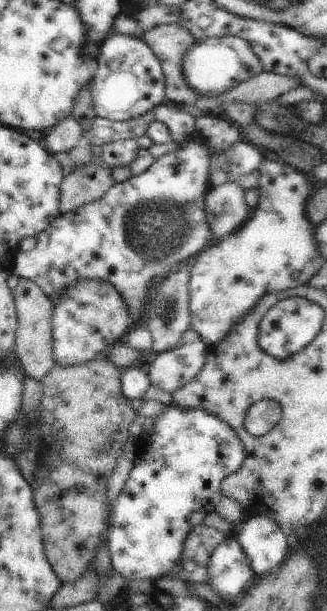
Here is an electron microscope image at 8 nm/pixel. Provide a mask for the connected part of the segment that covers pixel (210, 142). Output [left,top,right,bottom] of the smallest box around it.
[196,114,241,152]

